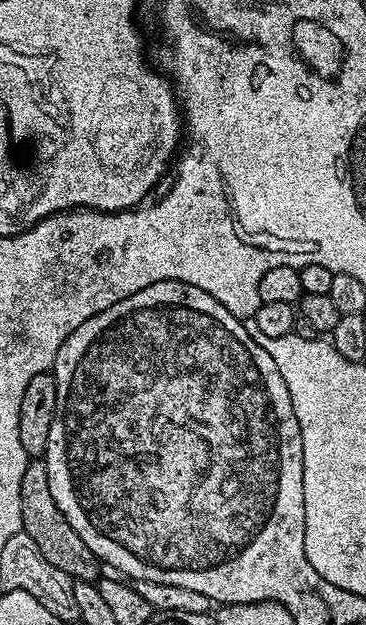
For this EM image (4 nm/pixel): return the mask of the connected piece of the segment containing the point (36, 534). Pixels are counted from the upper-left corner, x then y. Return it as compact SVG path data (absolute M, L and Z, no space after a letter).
M31 461L23 473L23 481L19 481L19 497L21 498L21 530L31 541L35 541L35 549L43 553L55 569L63 569L72 579L79 583L97 583L103 575L101 560L87 549L83 537L71 529L71 521L63 517L63 509L55 505L55 497L51 497L51 481L47 477L44 462Z

